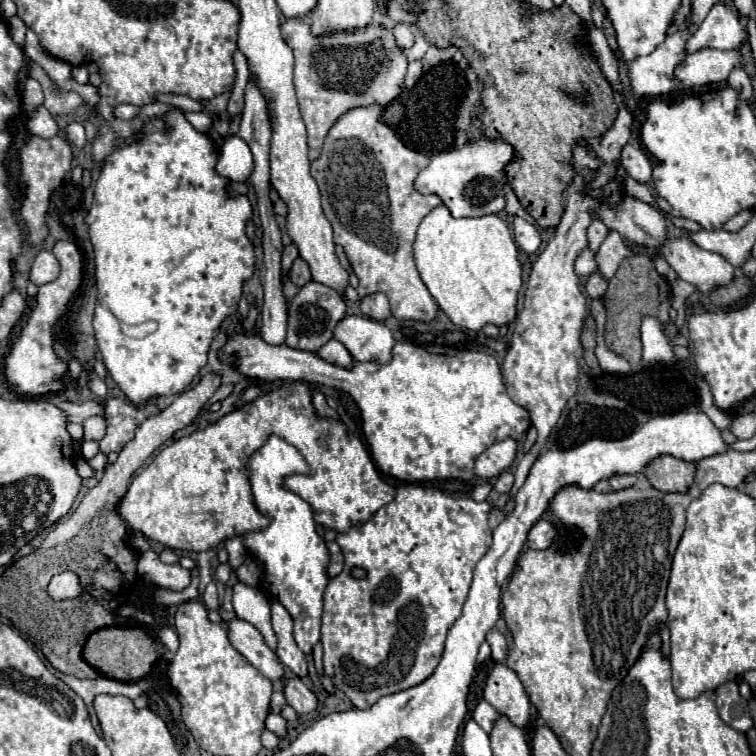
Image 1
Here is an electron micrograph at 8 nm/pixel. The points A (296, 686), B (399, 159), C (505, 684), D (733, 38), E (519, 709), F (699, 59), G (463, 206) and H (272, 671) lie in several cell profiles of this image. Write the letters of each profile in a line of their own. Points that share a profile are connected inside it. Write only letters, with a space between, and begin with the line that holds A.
A
B
C E
D
F
G
H

